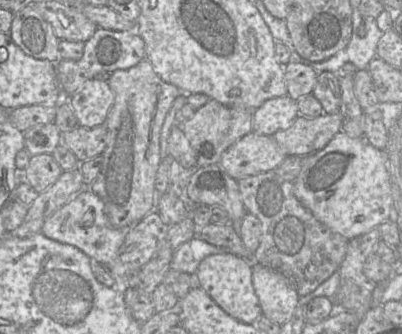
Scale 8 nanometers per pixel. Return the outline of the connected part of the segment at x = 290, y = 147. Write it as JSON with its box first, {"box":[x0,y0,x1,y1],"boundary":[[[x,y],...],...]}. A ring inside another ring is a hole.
{"box":[273,113,341,156],"boundary":[[[340,113],[315,118],[299,115],[288,128],[273,137],[288,156],[304,156],[323,149],[341,130]]]}

